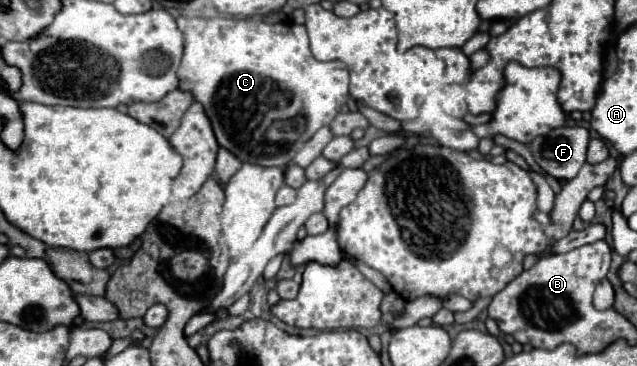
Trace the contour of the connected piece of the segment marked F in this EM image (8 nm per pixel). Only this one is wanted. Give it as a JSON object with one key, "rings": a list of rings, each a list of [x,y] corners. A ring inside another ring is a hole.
{"rings":[[[563,126],[563,128],[555,128],[551,130],[545,138],[539,136],[529,144],[529,150],[535,158],[535,162],[553,178],[565,178],[565,180],[573,180],[579,172],[579,168],[585,164],[587,160],[587,146],[589,146],[589,130],[583,126]]]}

